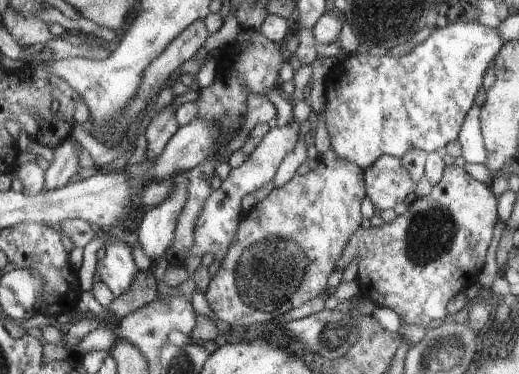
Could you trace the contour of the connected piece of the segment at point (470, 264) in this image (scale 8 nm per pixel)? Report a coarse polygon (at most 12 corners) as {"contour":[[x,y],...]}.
{"contour":[[447,165],[359,227],[360,295],[427,329],[478,282],[496,195]]}

